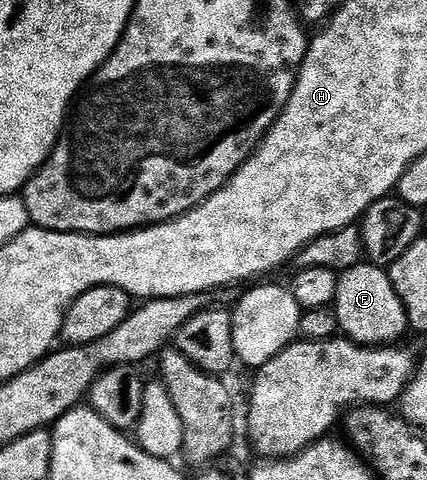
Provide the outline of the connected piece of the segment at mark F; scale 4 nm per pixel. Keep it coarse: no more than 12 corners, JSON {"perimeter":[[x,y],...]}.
{"perimeter":[[359,264],[338,280],[338,329],[359,346],[408,334],[389,273]]}

